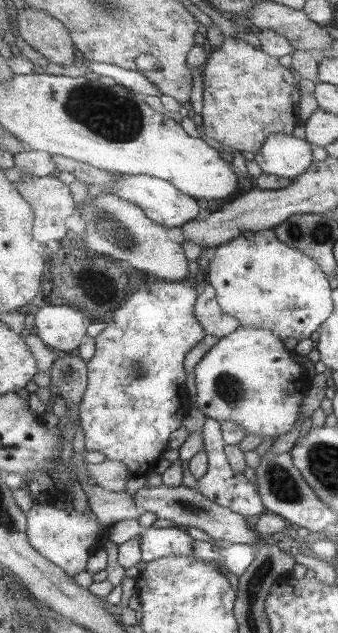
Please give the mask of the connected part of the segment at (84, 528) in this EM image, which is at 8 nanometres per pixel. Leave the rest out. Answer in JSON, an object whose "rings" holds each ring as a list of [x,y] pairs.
{"rings":[[[52,497],[45,503],[35,503],[28,511],[28,534],[30,544],[55,563],[67,571],[69,576],[77,576],[87,571],[87,558],[89,554],[101,549],[99,547],[99,536],[101,536],[101,523],[97,515],[88,508],[85,513],[71,510],[59,509],[52,503]]]}

